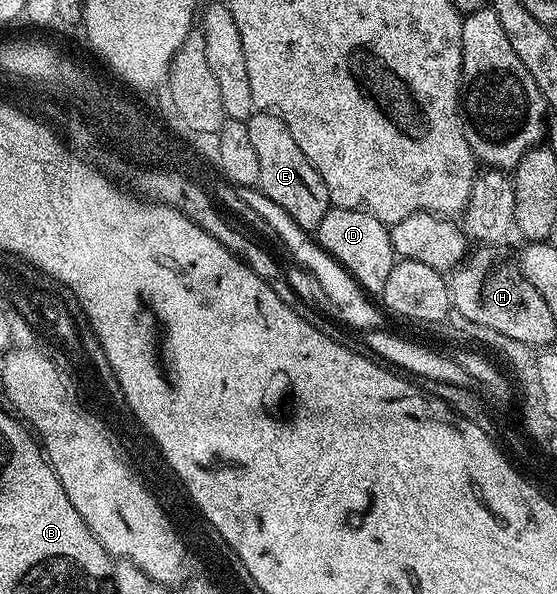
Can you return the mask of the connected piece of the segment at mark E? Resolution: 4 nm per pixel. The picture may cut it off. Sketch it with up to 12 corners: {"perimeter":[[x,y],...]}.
{"perimeter":[[246,120],[258,188],[308,232],[326,217],[326,185],[286,121]]}

